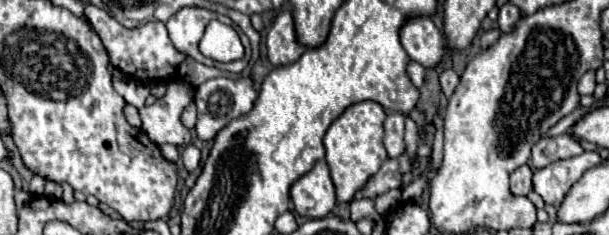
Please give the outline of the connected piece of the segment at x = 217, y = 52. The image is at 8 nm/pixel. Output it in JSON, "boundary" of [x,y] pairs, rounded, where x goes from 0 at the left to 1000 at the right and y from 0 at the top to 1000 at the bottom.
{"boundary":[[[348,85],[338,111],[350,128],[350,204],[328,204],[328,221],[355,264],[384,264],[401,247],[401,196],[391,162],[391,136],[381,111]]]}

